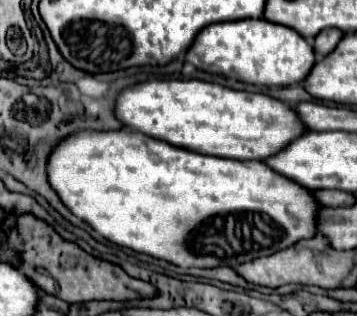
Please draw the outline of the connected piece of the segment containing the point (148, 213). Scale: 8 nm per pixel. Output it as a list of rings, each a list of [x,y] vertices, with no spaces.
[[[80,130],[68,134],[48,154],[46,174],[64,206],[106,240],[182,268],[234,268],[284,250],[302,238],[312,238],[312,214],[318,210],[308,198],[308,190],[280,178],[280,174],[272,174],[258,160],[204,156],[130,130]]]

